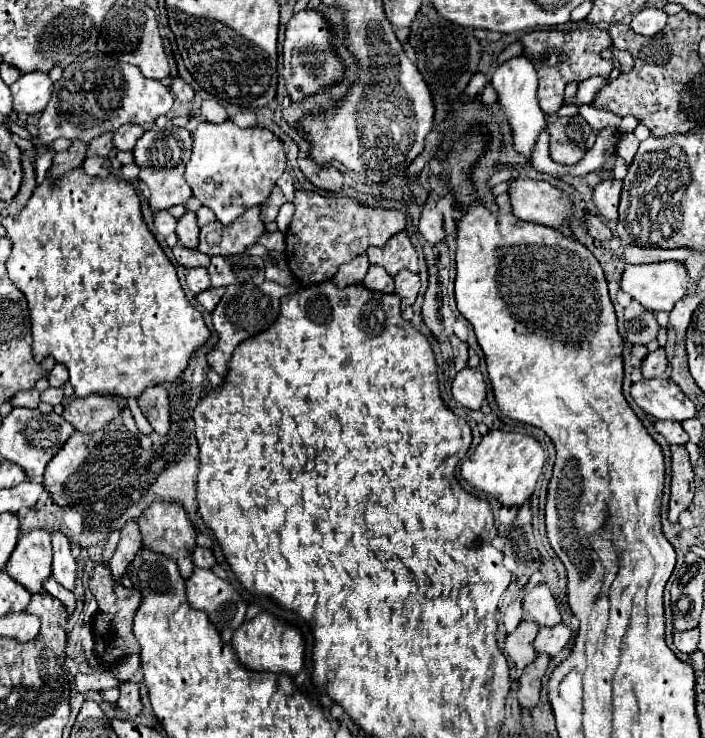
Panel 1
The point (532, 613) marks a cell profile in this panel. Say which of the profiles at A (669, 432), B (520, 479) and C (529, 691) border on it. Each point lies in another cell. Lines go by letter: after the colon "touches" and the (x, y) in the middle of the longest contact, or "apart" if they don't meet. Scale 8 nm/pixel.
A: apart
B: apart
C: apart

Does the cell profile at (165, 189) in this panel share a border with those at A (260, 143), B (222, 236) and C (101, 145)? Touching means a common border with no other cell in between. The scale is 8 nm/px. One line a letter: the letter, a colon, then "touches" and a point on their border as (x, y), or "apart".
A: touches (186, 165)
B: apart
C: apart

